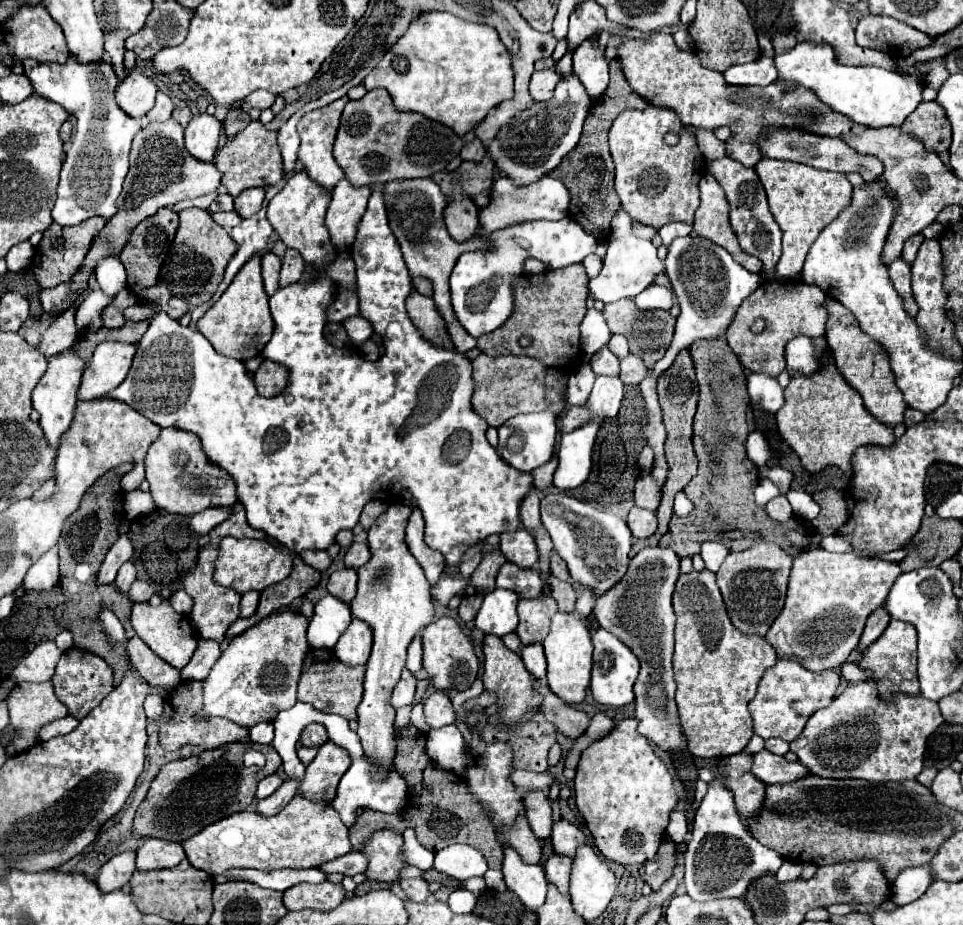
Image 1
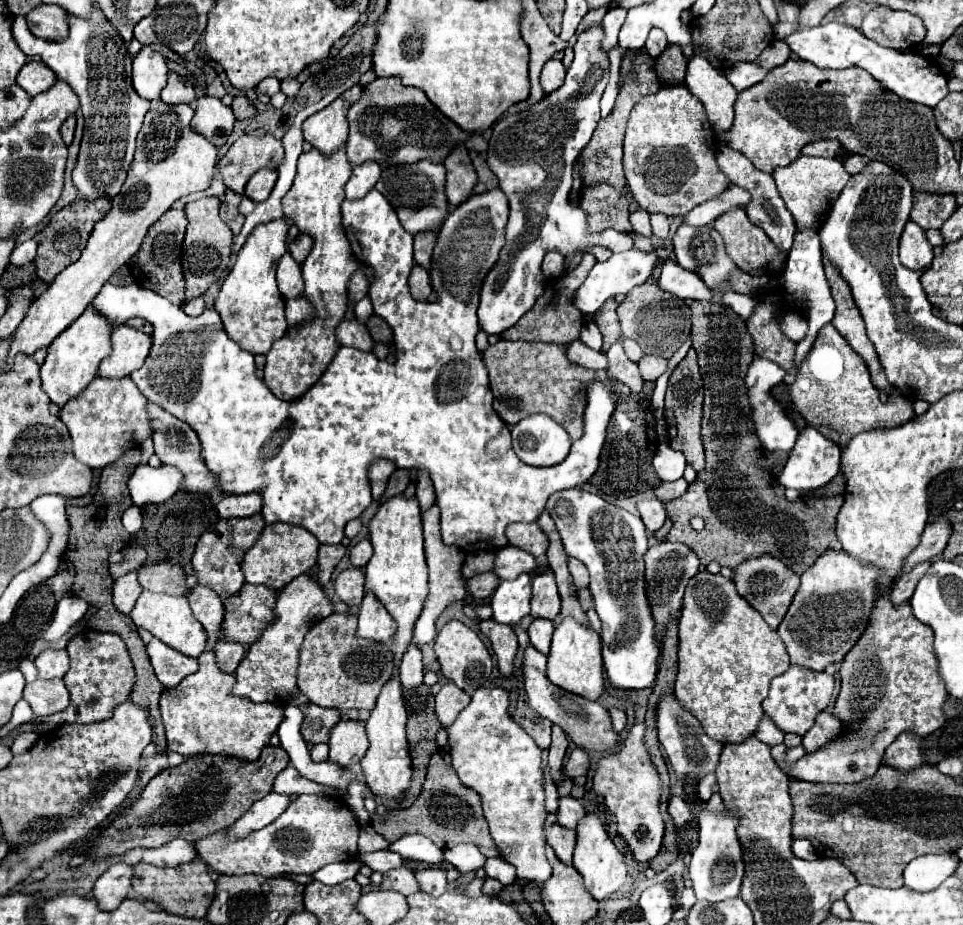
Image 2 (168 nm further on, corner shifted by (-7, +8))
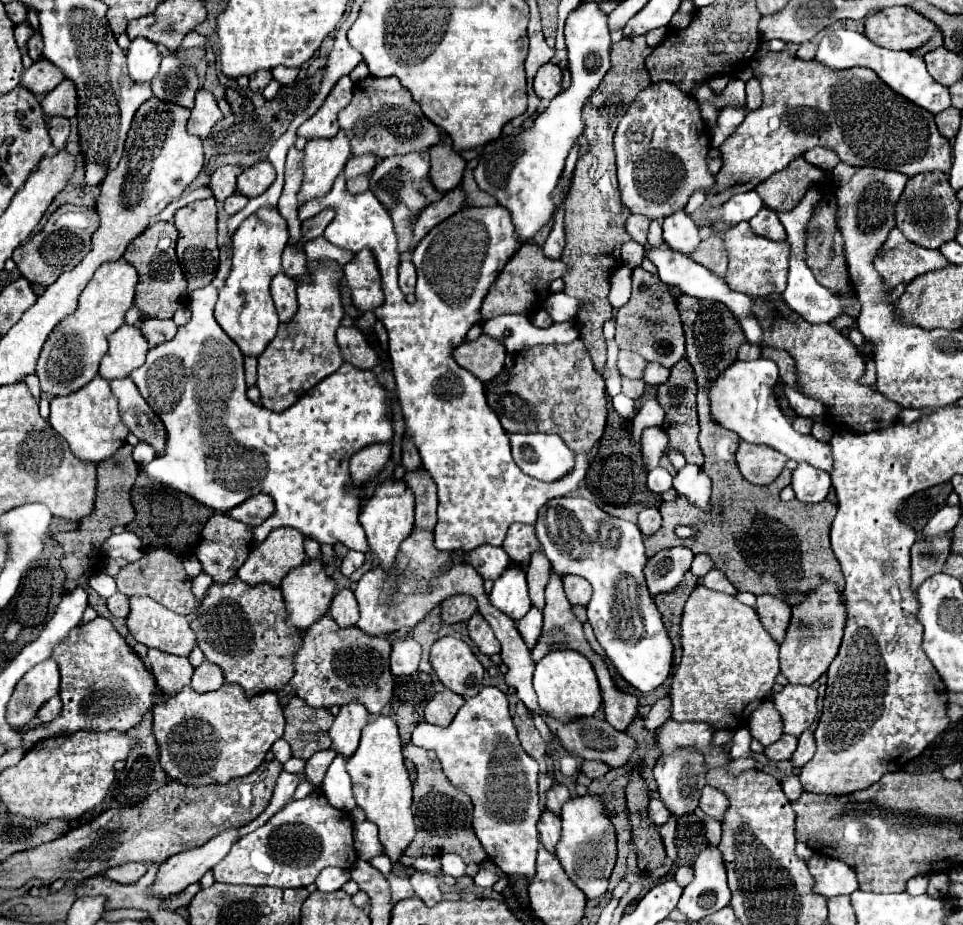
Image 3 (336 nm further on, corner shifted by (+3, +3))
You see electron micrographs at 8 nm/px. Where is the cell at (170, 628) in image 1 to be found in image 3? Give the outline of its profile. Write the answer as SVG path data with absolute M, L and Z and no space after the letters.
M132 597L130 599L130 613L126 617L126 625L128 625L130 635L138 643L142 643L146 647L160 649L160 651L170 653L170 655L188 657L192 653L192 649L196 647L196 635L192 633L188 617L178 615L174 611L168 611L164 605L160 605L158 601L150 599L150 597Z

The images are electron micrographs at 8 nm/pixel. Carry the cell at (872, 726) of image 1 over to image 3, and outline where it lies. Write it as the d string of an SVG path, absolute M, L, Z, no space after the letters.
M806 729L800 739L798 739L798 749L794 751L792 755L792 763L794 767L802 767L816 751L816 745L814 745L814 733L810 729Z

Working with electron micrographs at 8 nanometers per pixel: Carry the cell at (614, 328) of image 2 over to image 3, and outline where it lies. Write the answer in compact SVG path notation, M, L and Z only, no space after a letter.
M644 35L634 39L622 39L612 45L612 69L606 73L600 87L592 93L590 101L584 105L584 139L590 143L590 151L578 159L572 187L566 199L566 247L562 253L562 261L570 265L568 273L562 277L566 287L564 293L572 297L580 297L584 301L574 325L580 331L580 339L584 341L594 369L602 373L606 363L606 341L602 337L602 325L612 319L612 305L608 301L610 285L606 275L616 269L620 263L620 245L630 241L630 235L624 229L624 221L630 215L630 209L622 205L616 181L616 159L614 159L614 131L620 117L626 113L636 95L646 89L652 81L646 73L644 59L652 53L646 45Z

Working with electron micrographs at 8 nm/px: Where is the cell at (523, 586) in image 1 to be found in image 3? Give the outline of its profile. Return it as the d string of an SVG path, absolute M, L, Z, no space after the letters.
M480 545L478 549L468 553L468 563L480 573L482 579L496 579L504 569L510 567L510 557L502 547Z

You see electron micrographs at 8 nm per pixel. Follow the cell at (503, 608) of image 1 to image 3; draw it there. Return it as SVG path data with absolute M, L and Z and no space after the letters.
M508 567L504 575L494 581L494 587L490 591L490 603L510 619L522 619L532 607L524 569Z

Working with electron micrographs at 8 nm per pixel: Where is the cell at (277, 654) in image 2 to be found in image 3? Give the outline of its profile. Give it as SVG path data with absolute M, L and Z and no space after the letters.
M308 561L300 565L298 569L292 569L284 579L282 579L282 595L284 595L284 605L286 605L286 625L294 629L308 629L316 621L320 621L330 607L330 599L334 597L334 583L326 575L324 567L320 561Z

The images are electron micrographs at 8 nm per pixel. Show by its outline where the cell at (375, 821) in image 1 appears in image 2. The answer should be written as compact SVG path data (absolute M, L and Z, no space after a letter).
M438 750L436 754L432 754L430 764L428 764L426 782L422 786L418 800L406 810L386 814L384 820L378 820L374 816L372 828L378 834L382 834L388 842L396 842L406 834L424 834L442 850L452 848L452 846L462 844L462 842L470 842L470 844L478 846L478 850L486 858L498 856L498 848L488 832L488 824L486 824L486 818L482 814L480 796L460 782L460 778L456 776L456 772L450 764L450 754L446 750Z

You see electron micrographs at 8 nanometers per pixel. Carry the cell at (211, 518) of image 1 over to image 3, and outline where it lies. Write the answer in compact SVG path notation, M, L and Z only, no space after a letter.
M260 493L260 495L254 495L250 499L246 499L244 503L240 503L238 507L226 511L228 517L236 519L236 521L244 521L244 525L250 525L250 527L256 527L260 525L266 517L272 515L272 509L274 509L274 503L268 495Z

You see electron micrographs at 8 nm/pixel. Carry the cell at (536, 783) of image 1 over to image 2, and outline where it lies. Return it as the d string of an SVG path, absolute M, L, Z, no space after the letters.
M580 748L572 750L572 754L568 758L568 764L564 766L564 774L570 776L570 778L576 778L580 774L586 774L588 770L590 770L590 760L588 760L586 752L580 750Z

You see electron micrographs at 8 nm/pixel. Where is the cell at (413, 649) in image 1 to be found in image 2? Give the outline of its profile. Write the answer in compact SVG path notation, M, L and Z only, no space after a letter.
M432 504L426 512L422 512L422 522L424 522L424 548L426 548L426 562L428 562L430 578L428 578L428 598L426 598L424 610L414 626L412 642L418 646L430 644L434 640L434 636L436 636L434 622L442 614L442 610L448 604L466 598L466 586L464 586L464 578L460 572L460 568L464 564L464 552L460 550L460 546L446 546L440 540L440 508L438 508L438 504Z

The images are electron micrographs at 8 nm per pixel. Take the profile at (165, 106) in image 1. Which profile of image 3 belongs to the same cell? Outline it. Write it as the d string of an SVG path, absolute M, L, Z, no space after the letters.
M176 55L164 57L158 75L152 79L152 93L162 101L192 109L198 91L198 77L192 67L184 67Z

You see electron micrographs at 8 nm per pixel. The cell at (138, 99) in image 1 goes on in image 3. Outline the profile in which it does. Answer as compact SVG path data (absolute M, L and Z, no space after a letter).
M134 39L130 49L126 51L128 57L128 73L130 79L136 83L150 83L160 67L162 55L158 53L156 45L148 39Z

